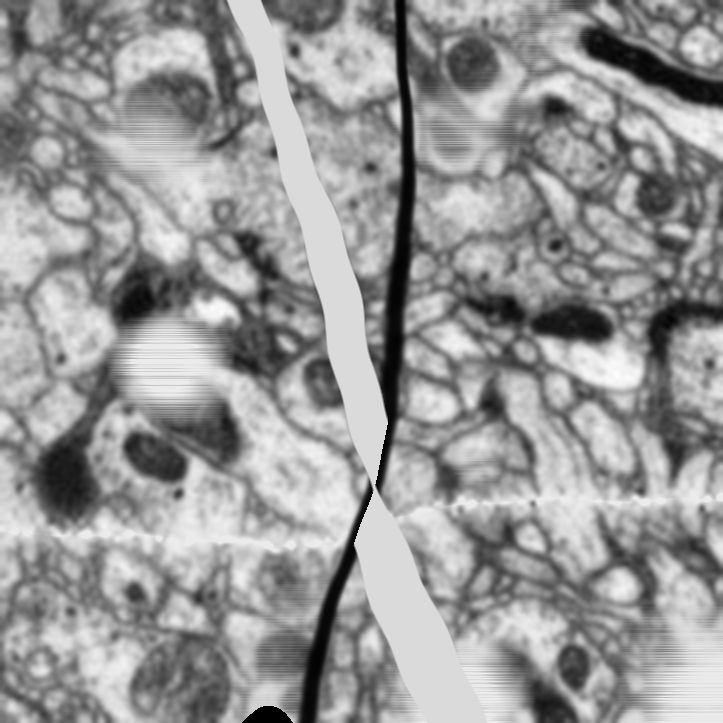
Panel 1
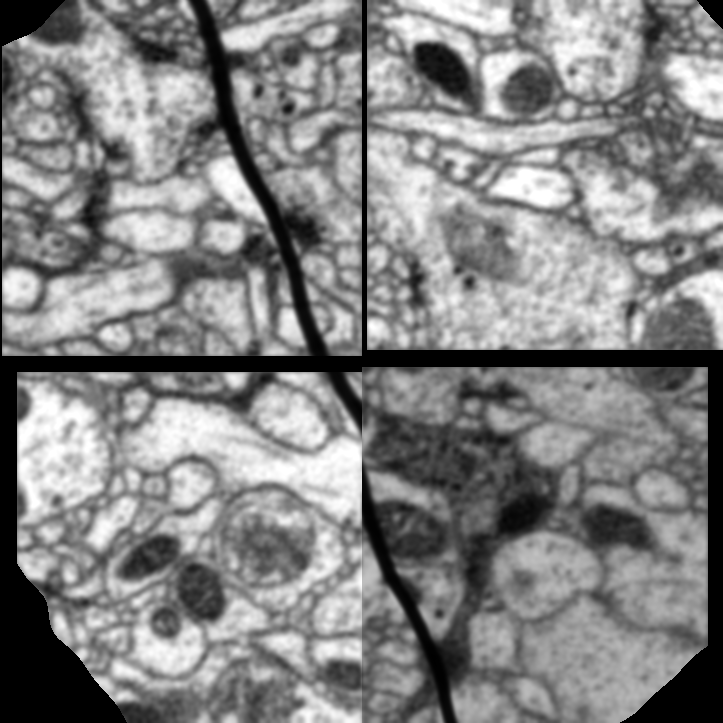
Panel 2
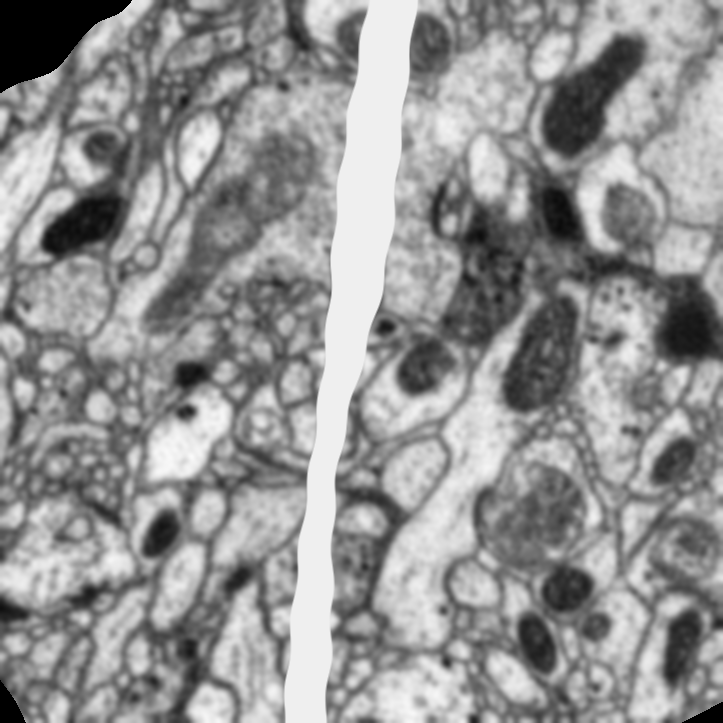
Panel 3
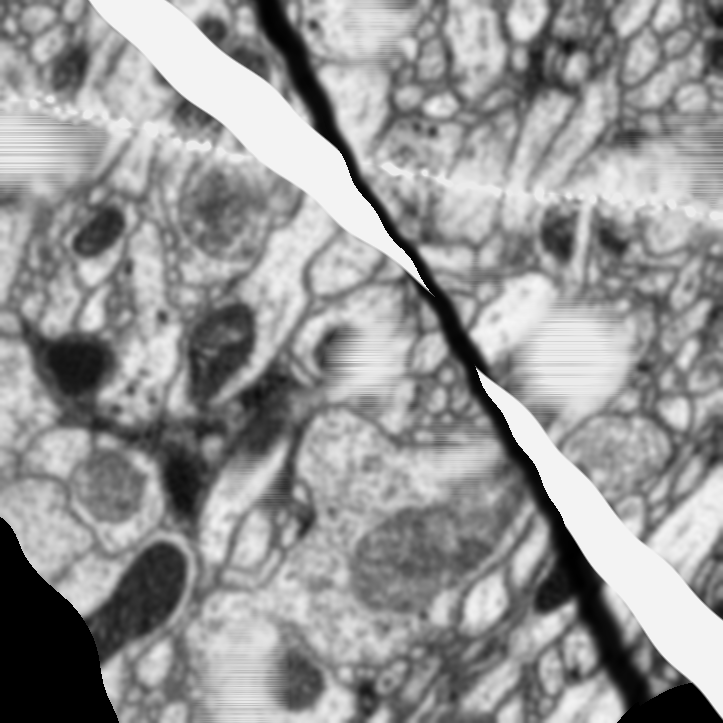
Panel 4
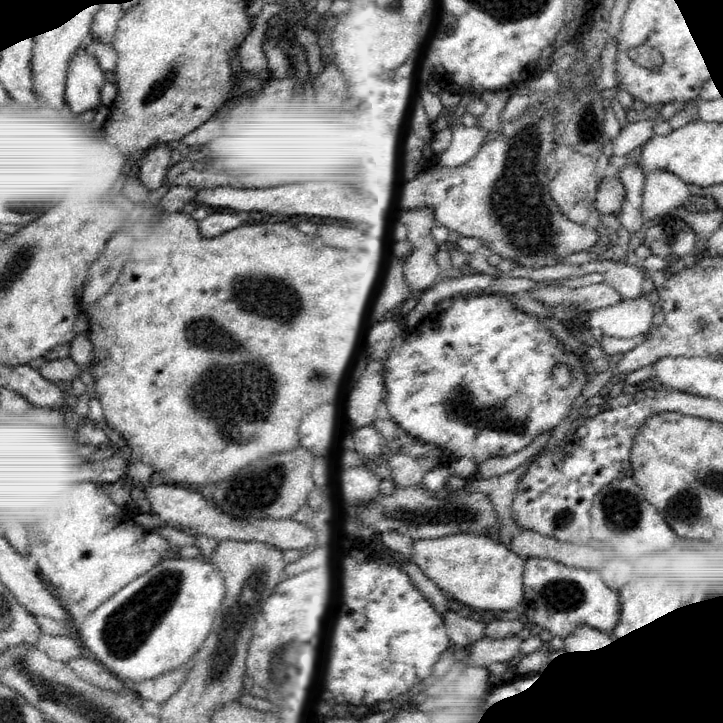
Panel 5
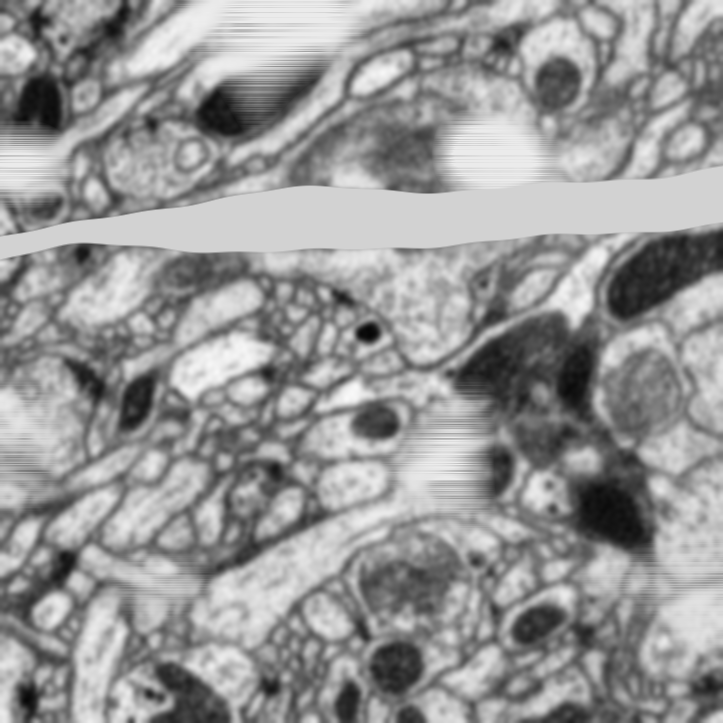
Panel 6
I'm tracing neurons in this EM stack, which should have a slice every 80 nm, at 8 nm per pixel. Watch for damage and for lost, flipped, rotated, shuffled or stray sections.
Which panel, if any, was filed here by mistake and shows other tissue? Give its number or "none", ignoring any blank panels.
5

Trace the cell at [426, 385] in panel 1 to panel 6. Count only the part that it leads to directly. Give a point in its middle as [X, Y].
[295, 399]

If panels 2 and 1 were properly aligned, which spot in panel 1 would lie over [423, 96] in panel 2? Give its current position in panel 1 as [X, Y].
[530, 138]

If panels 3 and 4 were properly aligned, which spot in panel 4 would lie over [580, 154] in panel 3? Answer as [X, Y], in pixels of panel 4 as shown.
[149, 555]

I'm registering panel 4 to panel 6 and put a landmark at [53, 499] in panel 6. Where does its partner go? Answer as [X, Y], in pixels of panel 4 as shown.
[588, 115]

